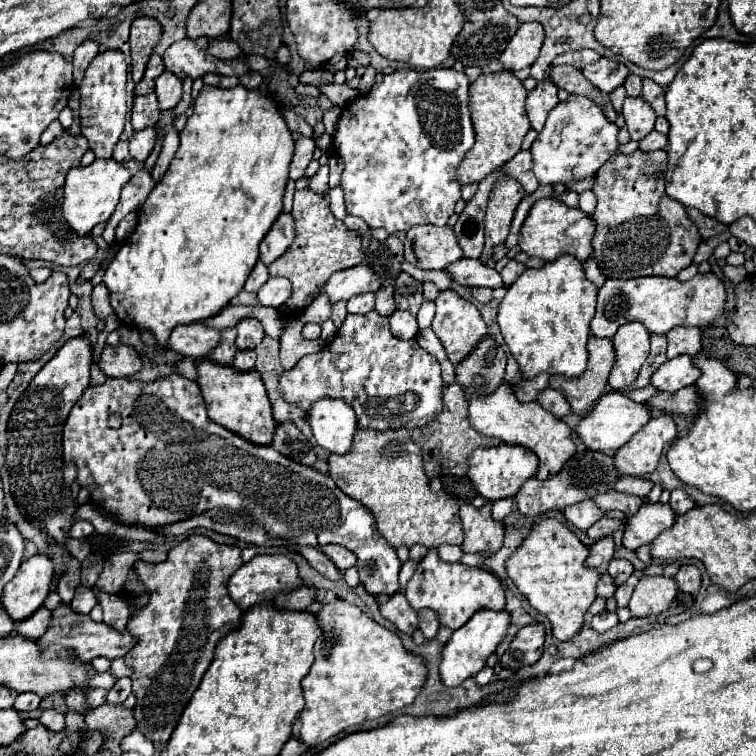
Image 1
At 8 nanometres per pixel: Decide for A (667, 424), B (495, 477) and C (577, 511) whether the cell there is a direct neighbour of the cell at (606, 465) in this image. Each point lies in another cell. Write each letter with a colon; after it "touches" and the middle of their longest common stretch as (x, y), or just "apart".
A: touches (615, 465)
B: touches (522, 484)
C: touches (578, 502)

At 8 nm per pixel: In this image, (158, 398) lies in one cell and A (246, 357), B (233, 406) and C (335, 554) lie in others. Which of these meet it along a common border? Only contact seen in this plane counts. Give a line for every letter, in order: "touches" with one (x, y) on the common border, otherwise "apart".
A: apart
B: touches (225, 426)
C: touches (342, 546)

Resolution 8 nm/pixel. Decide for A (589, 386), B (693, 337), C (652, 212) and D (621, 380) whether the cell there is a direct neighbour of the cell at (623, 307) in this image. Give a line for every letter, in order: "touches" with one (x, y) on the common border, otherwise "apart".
A: touches (601, 337)
B: touches (683, 325)
C: touches (641, 276)
D: touches (630, 322)

